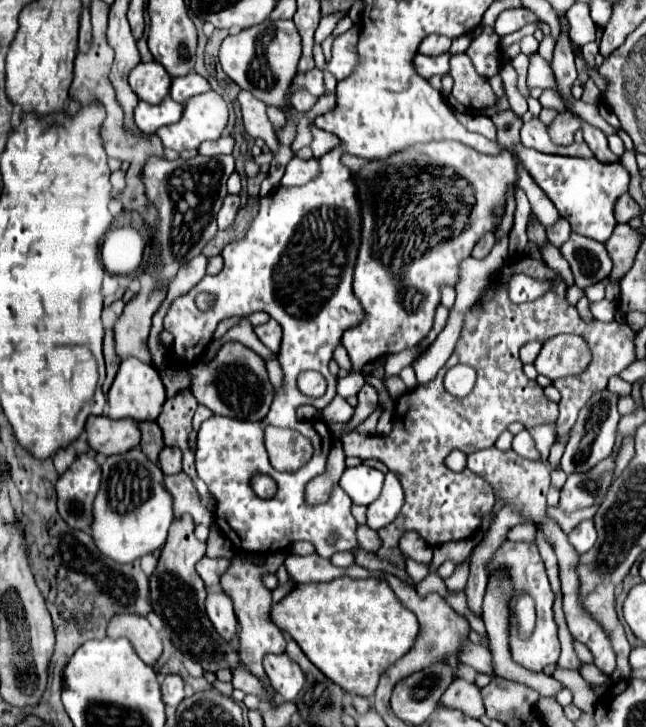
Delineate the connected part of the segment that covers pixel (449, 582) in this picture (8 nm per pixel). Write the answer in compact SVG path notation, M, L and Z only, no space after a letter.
M462 563L452 577L444 579L444 583L450 591L462 591L466 585L466 579L468 579L468 563Z

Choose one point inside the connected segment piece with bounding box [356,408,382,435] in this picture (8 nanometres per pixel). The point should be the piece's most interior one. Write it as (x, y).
(368, 427)

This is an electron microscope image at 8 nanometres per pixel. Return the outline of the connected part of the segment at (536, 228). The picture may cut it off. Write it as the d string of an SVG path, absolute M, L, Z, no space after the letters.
M528 223L526 233L528 233L528 239L530 239L532 243L536 243L538 247L540 247L542 243L546 243L546 235L544 235L544 225L542 225L542 223Z

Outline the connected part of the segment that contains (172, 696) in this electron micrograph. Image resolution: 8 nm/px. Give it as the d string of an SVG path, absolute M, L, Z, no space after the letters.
M166 675L162 681L162 699L168 707L178 707L184 699L184 681L178 675Z

